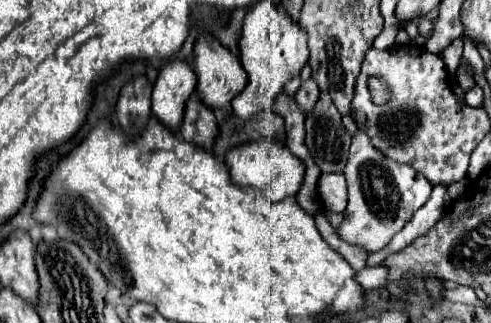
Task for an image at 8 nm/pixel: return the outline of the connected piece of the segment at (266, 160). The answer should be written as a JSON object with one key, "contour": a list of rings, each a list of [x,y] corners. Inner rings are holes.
{"contour":[[[248,142],[238,148],[228,150],[224,158],[230,178],[236,186],[258,188],[264,196],[272,196],[272,202],[278,202],[286,196],[294,196],[304,180],[304,164],[278,142]]]}

